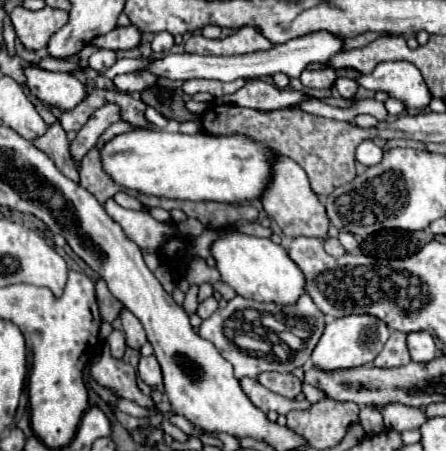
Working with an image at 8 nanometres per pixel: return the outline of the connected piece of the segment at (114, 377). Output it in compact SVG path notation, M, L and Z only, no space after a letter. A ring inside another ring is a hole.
M104 344L102 346L102 356L98 362L94 362L90 366L90 374L106 388L110 388L114 394L118 394L120 398L128 398L138 402L140 406L148 406L152 408L154 402L150 400L150 396L144 396L138 386L136 386L136 370L122 362L122 360L114 360L110 356L110 346Z

